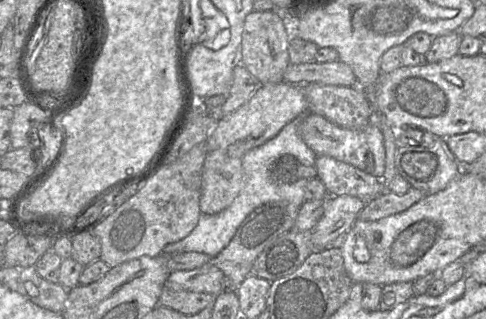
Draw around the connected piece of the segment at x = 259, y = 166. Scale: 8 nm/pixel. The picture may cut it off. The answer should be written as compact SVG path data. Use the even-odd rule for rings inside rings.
M302 116L290 121L275 137L247 151L241 158L243 187L232 204L217 214L200 213L198 223L190 234L177 242L167 244L162 250L163 254L199 252L215 257L229 244L243 220L257 207L270 201L286 201L301 207L306 201L304 188L309 179L299 179L294 183L286 184L276 184L271 181L271 164L281 155L293 155L304 166L315 165L317 155L307 146L299 134L301 118Z

